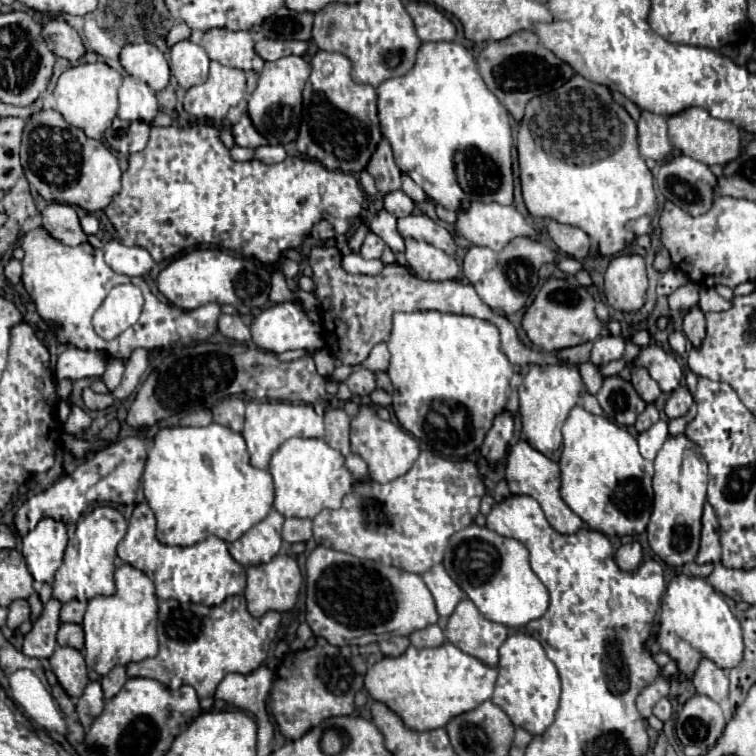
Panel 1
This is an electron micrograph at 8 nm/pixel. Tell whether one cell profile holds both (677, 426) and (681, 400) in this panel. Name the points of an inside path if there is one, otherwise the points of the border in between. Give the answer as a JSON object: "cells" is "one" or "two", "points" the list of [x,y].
{"cells":"two","points":[[671,419],[683,417],[689,411],[689,408],[691,408],[694,401]]}

